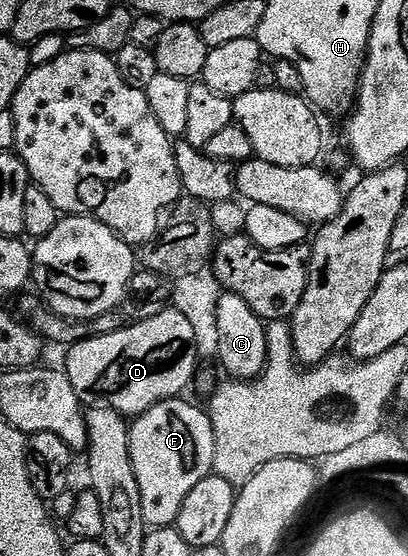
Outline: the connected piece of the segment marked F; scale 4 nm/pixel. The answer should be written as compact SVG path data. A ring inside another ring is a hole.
M184 397L152 406L129 427L129 455L141 493L143 520L149 528L169 528L176 523L183 500L208 474L213 473L215 432L213 419Z

